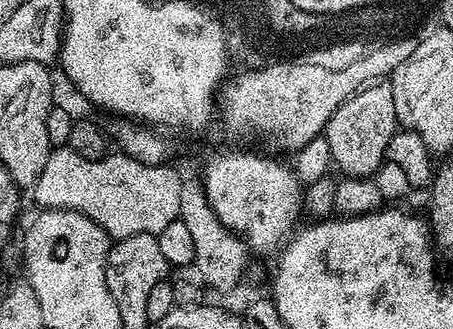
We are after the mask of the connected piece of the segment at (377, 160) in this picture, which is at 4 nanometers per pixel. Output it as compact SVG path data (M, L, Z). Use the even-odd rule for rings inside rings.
M380 80L353 95L327 122L331 161L340 175L348 178L371 178L378 171L389 140L393 140L397 123L390 81Z

